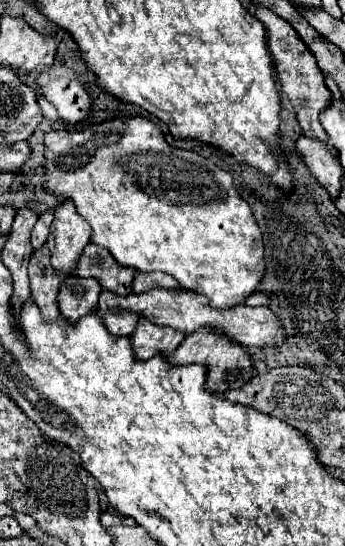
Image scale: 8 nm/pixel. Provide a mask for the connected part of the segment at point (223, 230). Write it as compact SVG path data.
M121 117L81 131L51 131L45 135L45 157L47 179L43 187L73 199L79 215L93 229L93 243L109 249L119 265L143 273L169 273L183 289L205 295L213 309L241 305L257 291L265 275L261 229L251 207L233 187L231 175L195 151L169 145L161 129L149 119Z

